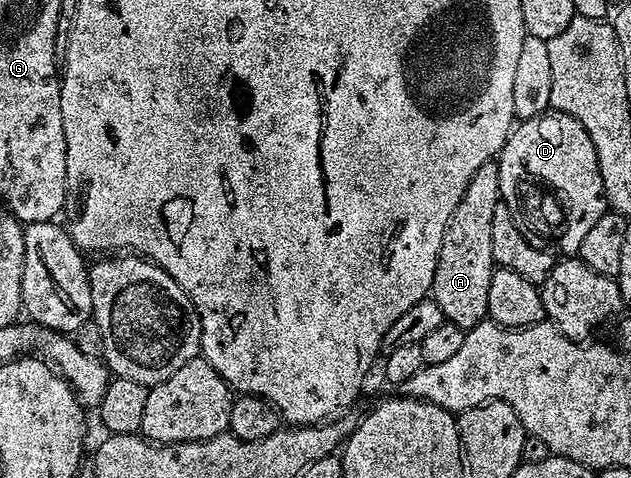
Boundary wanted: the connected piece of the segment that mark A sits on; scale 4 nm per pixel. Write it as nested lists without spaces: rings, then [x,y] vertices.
[[[492,162],[481,166],[481,170],[473,174],[461,202],[457,202],[457,210],[453,210],[453,218],[449,218],[443,235],[441,254],[437,258],[429,296],[437,302],[437,306],[441,306],[446,323],[455,324],[464,330],[488,319],[489,282],[496,267],[489,230],[493,226],[493,214],[500,204],[499,165]]]

